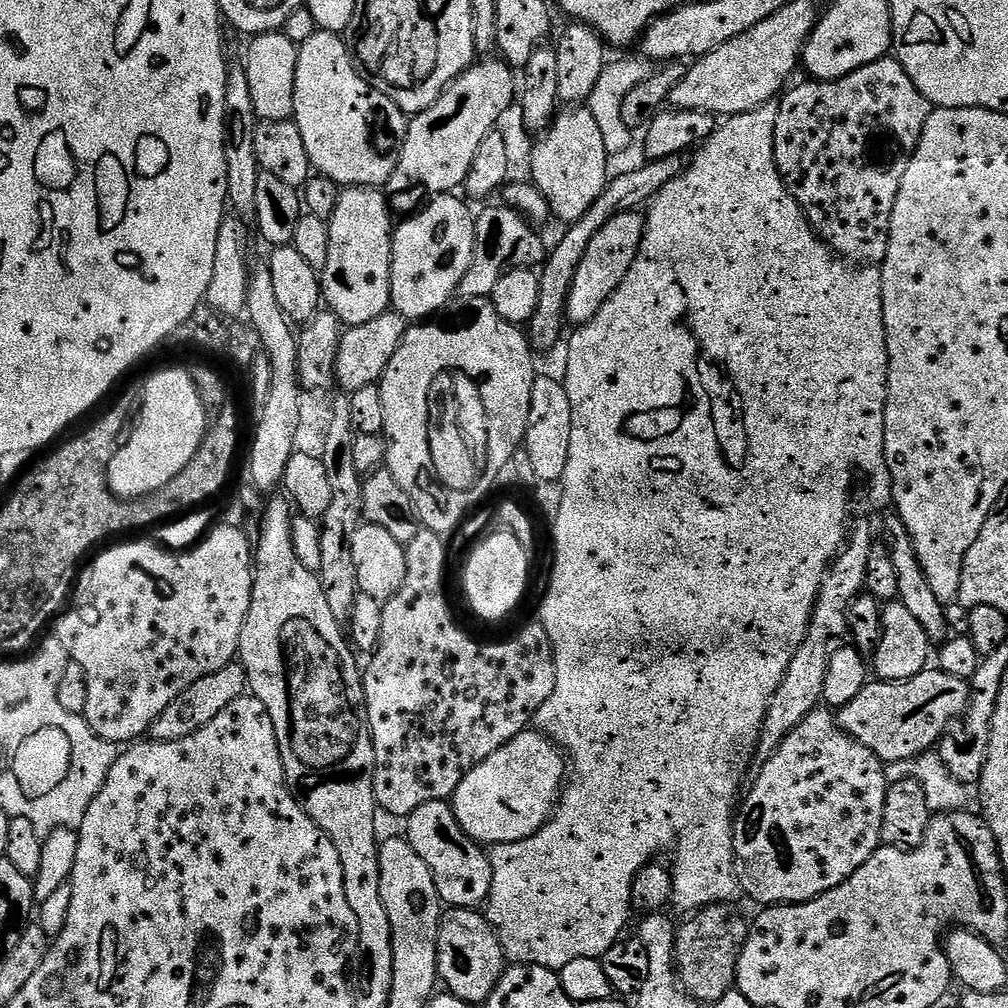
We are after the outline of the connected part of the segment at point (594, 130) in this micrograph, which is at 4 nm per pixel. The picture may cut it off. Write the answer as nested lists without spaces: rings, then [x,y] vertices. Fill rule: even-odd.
[[[572,106],[565,110],[568,111],[561,111],[551,128],[533,143],[530,180],[544,196],[551,215],[565,220],[564,224],[569,226],[590,210],[609,184],[610,157],[606,142],[602,142],[602,130],[588,107]]]

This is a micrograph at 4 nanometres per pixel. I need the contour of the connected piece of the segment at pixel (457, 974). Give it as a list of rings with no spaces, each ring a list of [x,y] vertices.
[[[448,908],[440,917],[438,930],[438,970],[440,980],[449,993],[474,1006],[490,998],[494,986],[506,967],[504,948],[483,911],[470,908]]]

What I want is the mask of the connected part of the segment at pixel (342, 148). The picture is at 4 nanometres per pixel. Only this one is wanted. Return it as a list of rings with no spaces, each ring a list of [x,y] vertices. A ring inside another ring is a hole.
[[[318,30],[306,38],[304,44],[299,45],[292,114],[298,130],[302,130],[306,154],[319,175],[344,188],[380,188],[387,185],[398,166],[400,146],[404,143],[404,133],[408,131],[408,120],[398,105],[386,98],[386,94],[368,85],[367,79],[354,63],[350,48],[340,40],[343,39],[337,33]]]

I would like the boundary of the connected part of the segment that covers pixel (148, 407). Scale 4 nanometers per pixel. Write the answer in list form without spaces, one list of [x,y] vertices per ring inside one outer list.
[[[168,368],[165,372],[154,373],[144,384],[144,401],[140,404],[140,417],[137,418],[136,425],[134,425],[135,420],[131,425],[131,428],[133,428],[132,433],[128,436],[128,441],[126,441],[126,436],[123,443],[117,447],[116,453],[112,455],[112,461],[108,463],[108,489],[115,496],[119,496],[121,500],[139,500],[141,496],[149,496],[151,492],[157,492],[159,488],[165,488],[167,484],[173,483],[177,478],[183,477],[188,471],[188,466],[191,464],[194,454],[200,449],[200,444],[210,432],[210,412],[208,416],[207,410],[204,409],[204,404],[206,405],[205,397],[196,389],[196,381],[191,371],[183,372],[180,368]]]

